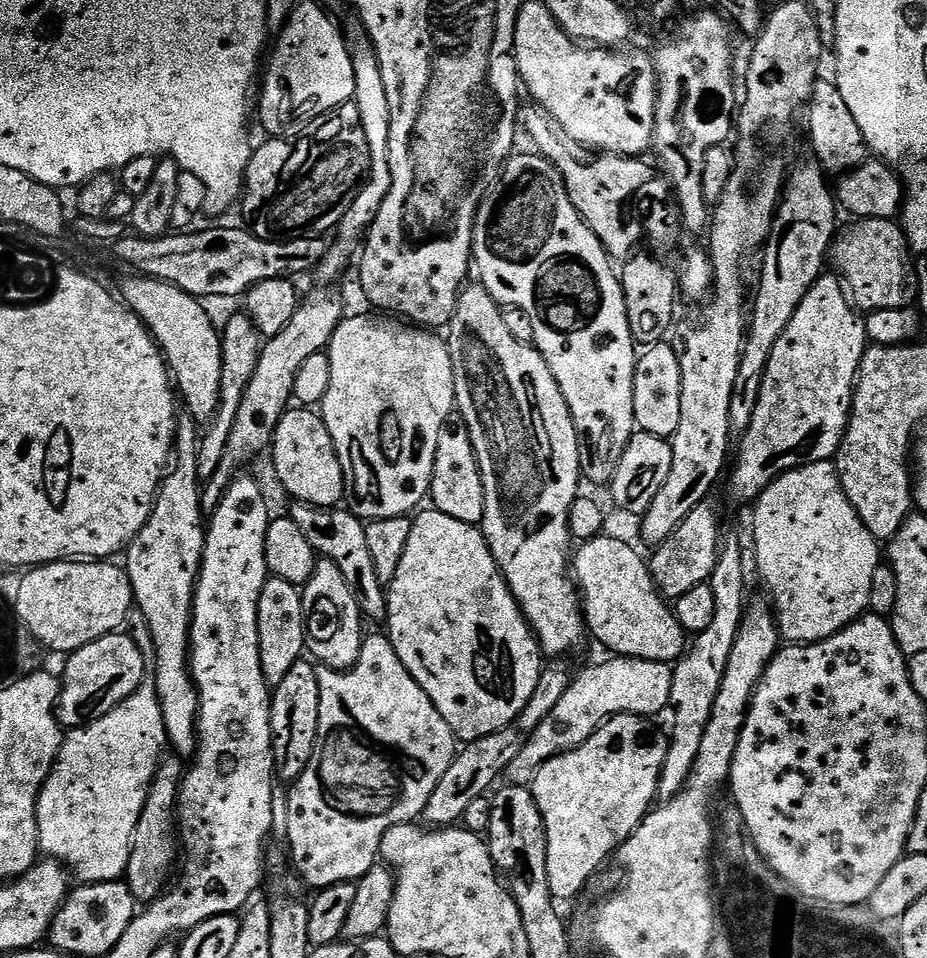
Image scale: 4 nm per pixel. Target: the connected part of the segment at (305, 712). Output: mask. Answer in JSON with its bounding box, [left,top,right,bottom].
[270,658,318,782]

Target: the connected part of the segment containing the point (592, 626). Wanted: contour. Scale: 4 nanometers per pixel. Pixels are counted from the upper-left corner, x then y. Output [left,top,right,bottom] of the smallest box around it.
[570,534,690,665]

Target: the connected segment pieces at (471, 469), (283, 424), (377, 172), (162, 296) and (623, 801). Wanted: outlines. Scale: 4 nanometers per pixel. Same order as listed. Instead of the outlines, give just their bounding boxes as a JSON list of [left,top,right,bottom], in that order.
[[430,414,484,526],[270,406,344,508],[314,39,390,280],[119,276,222,425],[530,716,668,901]]

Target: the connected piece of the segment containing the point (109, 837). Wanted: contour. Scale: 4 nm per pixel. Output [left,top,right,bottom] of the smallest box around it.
[36,682,168,885]

